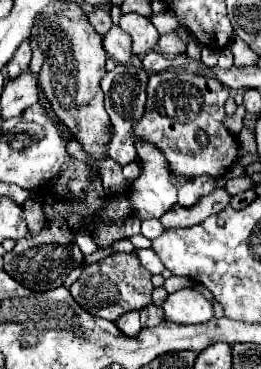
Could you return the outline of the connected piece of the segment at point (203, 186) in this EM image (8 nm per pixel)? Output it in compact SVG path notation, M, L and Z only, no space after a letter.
M198 176L198 180L186 180L178 186L178 204L190 208L212 190L216 190L216 180L210 180L210 176Z

